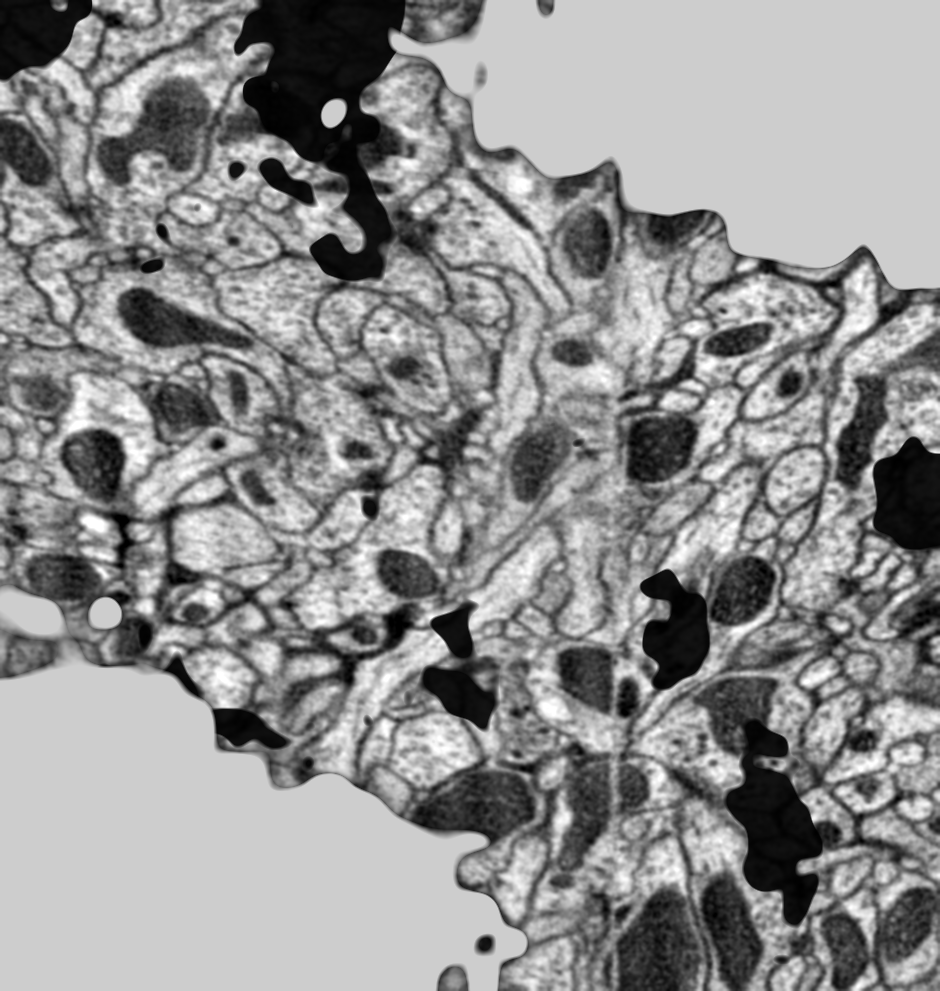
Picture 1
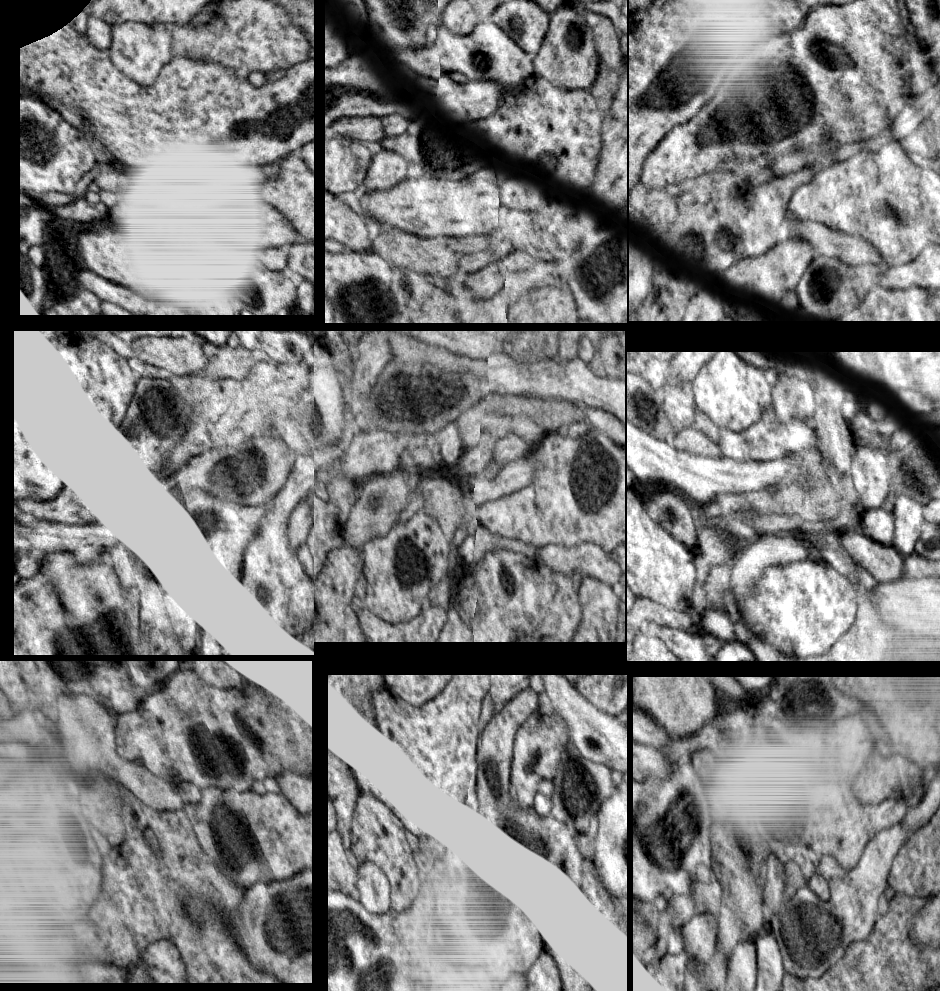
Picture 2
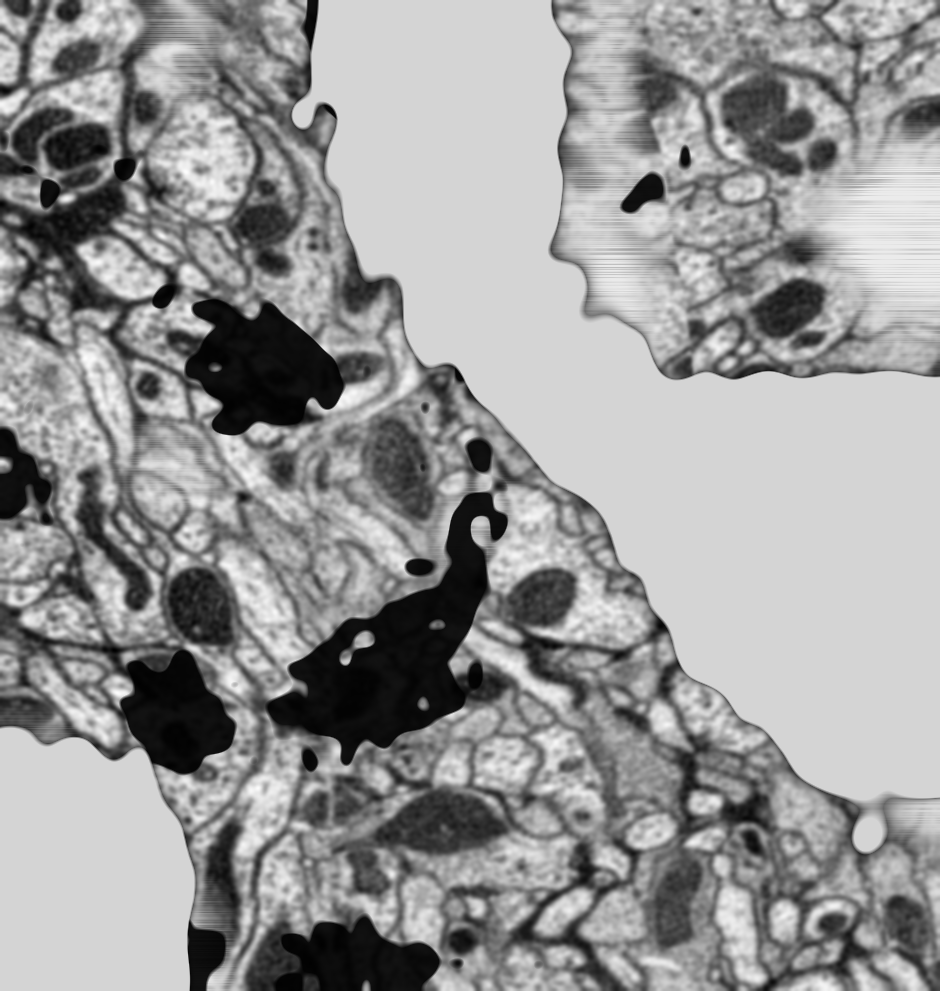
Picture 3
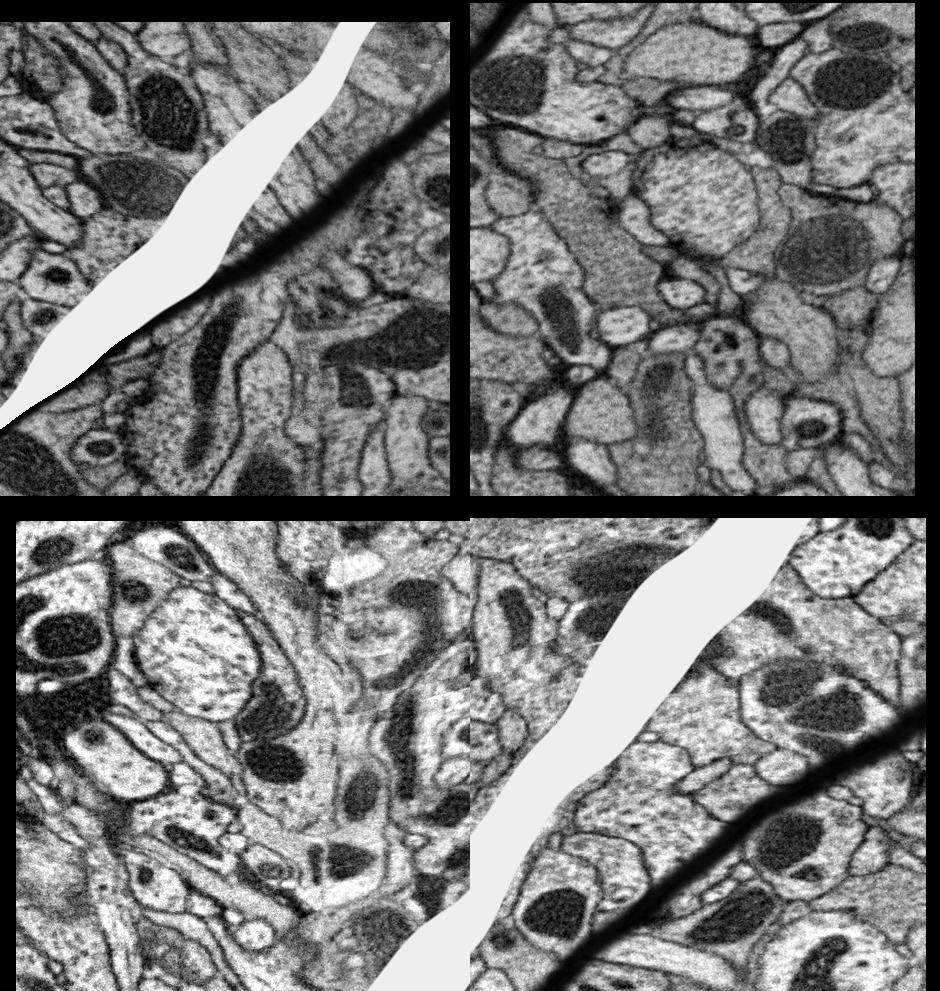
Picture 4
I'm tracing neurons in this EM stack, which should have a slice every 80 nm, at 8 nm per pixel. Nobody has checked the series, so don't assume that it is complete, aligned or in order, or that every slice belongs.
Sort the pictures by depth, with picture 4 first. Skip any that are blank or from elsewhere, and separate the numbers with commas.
4, 3, 2, 1

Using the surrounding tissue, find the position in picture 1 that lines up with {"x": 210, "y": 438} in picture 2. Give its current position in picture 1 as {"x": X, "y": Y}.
{"x": 630, "y": 242}

